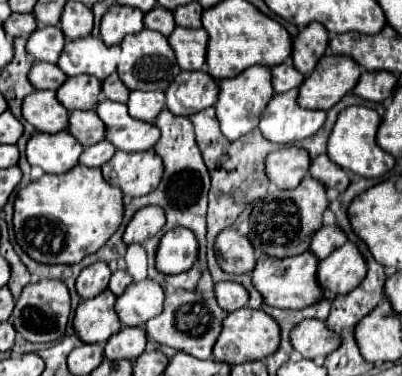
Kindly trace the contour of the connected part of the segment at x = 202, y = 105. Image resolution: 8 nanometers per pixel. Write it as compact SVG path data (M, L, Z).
M181 72L165 90L167 108L175 116L197 114L217 102L219 86L207 72Z

